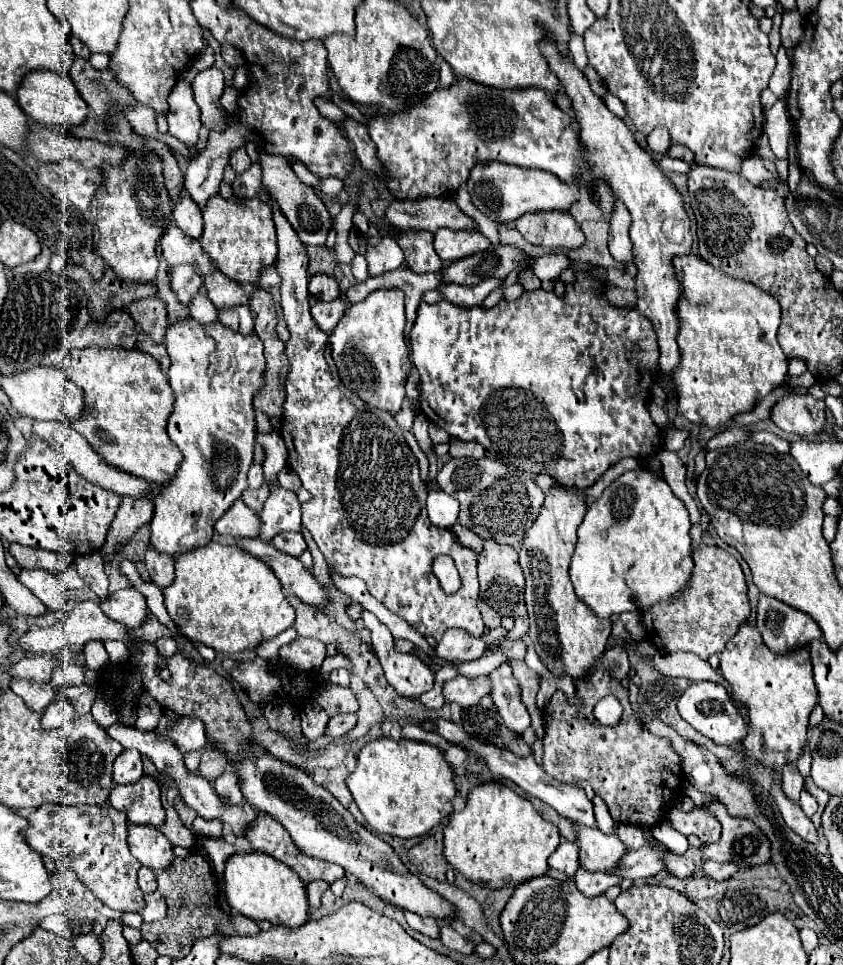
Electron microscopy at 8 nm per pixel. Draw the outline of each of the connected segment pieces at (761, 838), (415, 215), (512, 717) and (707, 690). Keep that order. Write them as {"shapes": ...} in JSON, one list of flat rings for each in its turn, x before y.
{"shapes":[[[722,802,708,804,708,810,722,824,722,838,716,844,704,844,700,848,704,860,730,862,758,866,770,862,770,840,768,836,750,820,730,816]],[[450,198,420,200,418,204,398,204,398,200,394,200,386,210,386,222,402,230,478,230,474,220,464,214,460,206]],[[502,664,492,674,492,700,498,706,498,714,504,718,506,728,522,734,530,726,530,714,520,700,520,684,512,676,512,668]],[[692,682,690,688,686,688,686,692,678,700,678,712,688,724,692,724,700,734,708,736,716,744,724,746,738,744,748,732,748,726,740,716,740,712,736,710,736,706,732,704,726,688,714,682]]]}

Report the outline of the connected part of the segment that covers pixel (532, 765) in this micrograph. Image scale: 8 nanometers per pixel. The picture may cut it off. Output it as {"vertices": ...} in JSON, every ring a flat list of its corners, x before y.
{"vertices":[[438,720,436,726,438,726,438,734,440,734,440,736,444,736,444,738,450,740,450,742,460,742,460,744,466,746,468,752,478,754,478,756,488,764,488,768,490,768,490,772,492,772,494,776,512,780,512,782,514,782,516,786,520,786,526,794,540,798,542,802,546,802,548,806,552,806,560,816,564,816,564,818,568,818,568,820,572,820,572,822,576,822,576,818,586,818,586,820,588,820,586,824,592,824,590,820,594,818,594,810,592,810,592,802,590,802,590,798,586,796,586,792,584,792,582,788,574,788,574,784,560,784,560,782,554,780,552,776,548,776,548,774,544,772,544,768,536,764,536,760,534,760,532,754,528,754,528,756,514,756,512,752,494,748,492,744,478,744,476,740,470,740,470,736,466,736,466,734,462,732,462,728,460,728,458,724,450,722,450,720]]}

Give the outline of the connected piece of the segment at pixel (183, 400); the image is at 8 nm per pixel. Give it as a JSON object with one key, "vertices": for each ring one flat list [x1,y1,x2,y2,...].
{"vertices":[[192,320,172,324,168,328,164,344,168,346,168,354,172,360,168,380,176,394,174,412,168,418,168,430,172,442,180,448,184,458,174,476,170,478,170,482,164,484,154,498,150,542,158,552,168,552,170,556,176,556,180,552,206,546,214,534,214,522,220,516,224,516,224,512,232,506,232,502,238,500,242,492,248,488,246,472,252,464,254,434,256,434,252,398,262,386,264,380,262,370,266,368,266,364,264,364,262,342,256,334,242,336,238,332,228,330,220,322,210,324,210,328,202,328]]}

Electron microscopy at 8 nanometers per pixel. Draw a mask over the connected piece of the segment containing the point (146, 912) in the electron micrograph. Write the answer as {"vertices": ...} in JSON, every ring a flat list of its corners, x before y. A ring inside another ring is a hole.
{"vertices":[[156,890,156,892,150,892,146,894,146,906,142,908,140,916,144,918,144,922,154,922,154,920,160,920,166,916,166,900,162,898,162,894]]}

